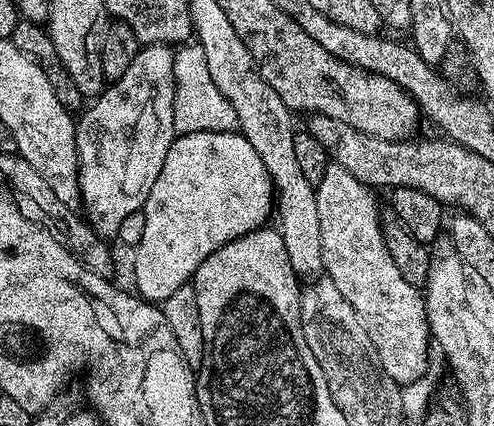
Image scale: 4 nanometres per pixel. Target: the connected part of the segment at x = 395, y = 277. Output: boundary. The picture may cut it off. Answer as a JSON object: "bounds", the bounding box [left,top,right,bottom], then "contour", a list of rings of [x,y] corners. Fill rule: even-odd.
{"bounds":[315,163,431,386],"contour":[[[330,163],[329,168],[323,174],[323,182],[319,182],[315,187],[317,190],[317,205],[319,206],[319,235],[323,237],[324,275],[328,276],[331,282],[335,282],[335,286],[339,286],[339,294],[343,294],[343,298],[347,298],[347,302],[351,302],[351,306],[359,314],[359,318],[365,324],[367,334],[371,334],[371,342],[375,342],[375,350],[379,354],[379,362],[383,362],[383,370],[387,370],[387,374],[391,374],[391,378],[395,378],[395,382],[402,386],[423,378],[423,374],[430,371],[431,368],[431,364],[429,364],[429,344],[431,348],[431,337],[429,335],[427,314],[425,313],[425,298],[418,288],[403,278],[398,267],[395,266],[395,261],[391,258],[391,254],[387,252],[387,246],[384,245],[384,238],[381,233],[382,217],[379,213],[377,214],[377,200],[373,197],[376,196],[374,189],[363,182],[359,182],[359,178],[355,178],[351,173],[343,170],[335,163]]]}

